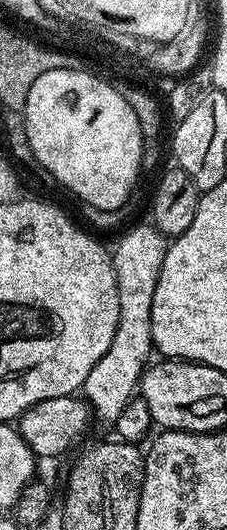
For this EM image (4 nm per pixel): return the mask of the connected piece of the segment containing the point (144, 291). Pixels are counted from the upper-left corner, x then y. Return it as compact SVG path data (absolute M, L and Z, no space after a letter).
M152 225L134 227L115 247L112 247L120 317L112 345L108 353L92 365L92 373L82 382L80 388L95 420L103 419L106 425L113 425L116 417L124 413L124 405L135 398L142 382L142 372L151 362L154 351L152 341L152 297L156 293L156 281L164 265L168 246L167 236L161 235Z

